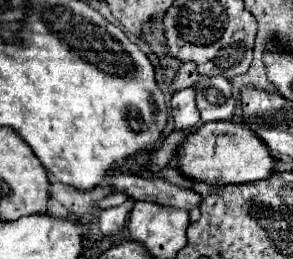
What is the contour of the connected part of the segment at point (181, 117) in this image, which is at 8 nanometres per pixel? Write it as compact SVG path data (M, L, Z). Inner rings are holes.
M194 86L184 88L172 98L172 116L176 130L194 128L200 122L200 112L196 108L196 90Z

